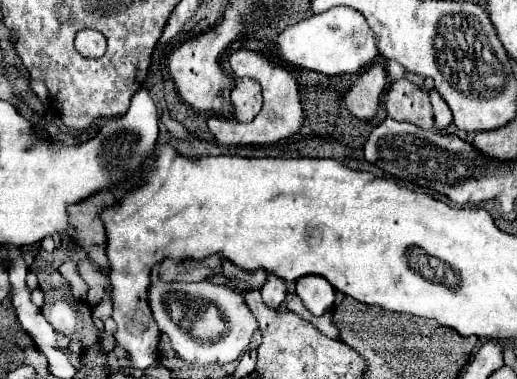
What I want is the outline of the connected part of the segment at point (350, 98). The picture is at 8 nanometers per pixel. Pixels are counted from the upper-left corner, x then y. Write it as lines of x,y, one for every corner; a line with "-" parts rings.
374,63
364,73
360,73
360,77
354,81
350,91
344,93
348,111
354,113
358,119
370,121
382,103
386,85
388,85
386,67
380,63

